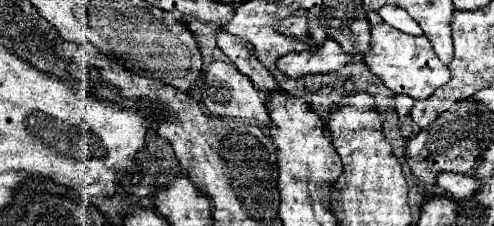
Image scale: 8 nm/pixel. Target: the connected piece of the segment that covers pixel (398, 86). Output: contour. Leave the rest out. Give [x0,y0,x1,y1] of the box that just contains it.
[364,23,450,99]

